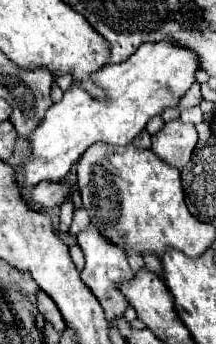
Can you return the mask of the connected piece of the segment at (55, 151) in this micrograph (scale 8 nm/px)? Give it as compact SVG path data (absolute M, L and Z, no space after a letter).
M161 40L141 44L129 60L107 64L101 72L93 74L93 82L107 92L107 100L97 102L83 88L73 84L71 90L65 92L63 100L49 108L47 118L31 134L29 156L19 178L21 186L37 186L43 180L65 180L67 172L81 154L97 142L127 146L153 116L159 116L165 108L175 108L179 104L183 94L195 82L197 70L199 58L193 50L183 48L173 40Z

